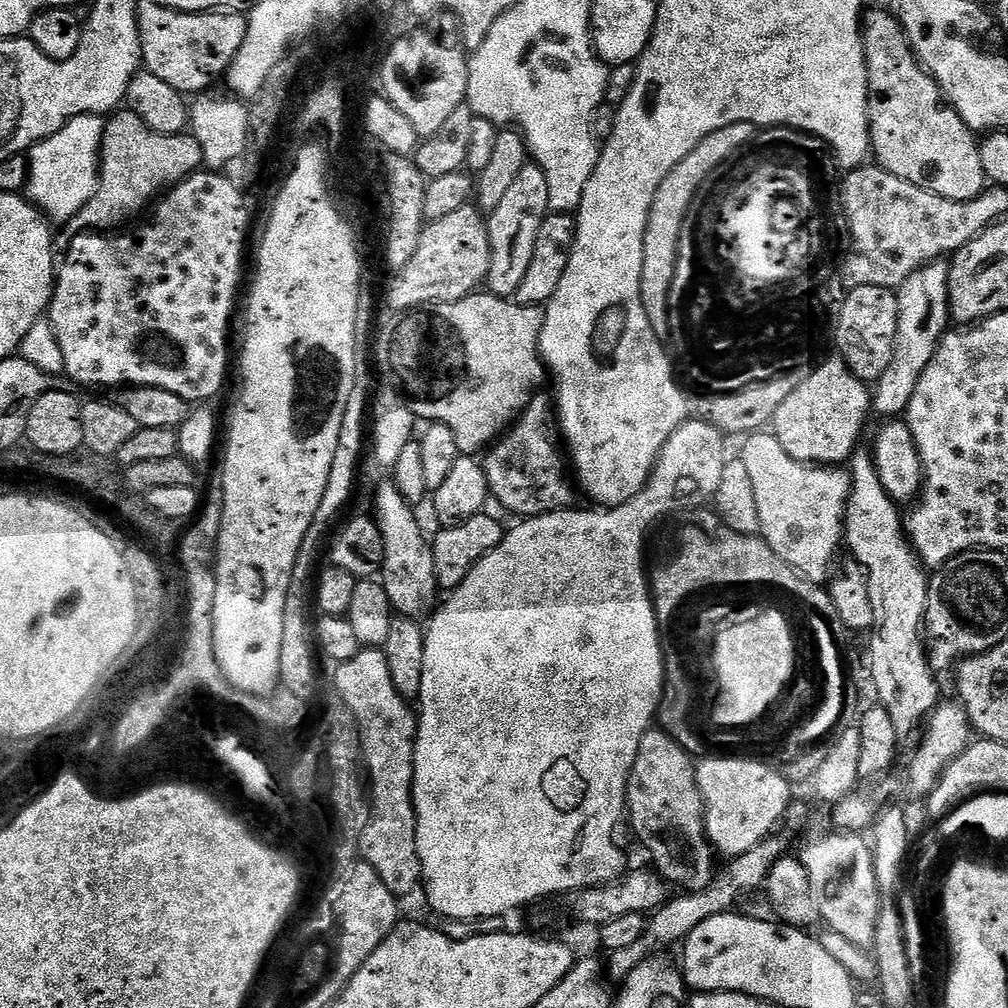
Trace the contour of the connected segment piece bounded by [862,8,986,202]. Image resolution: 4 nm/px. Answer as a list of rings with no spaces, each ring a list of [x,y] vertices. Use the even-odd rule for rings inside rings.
[[[876,8],[862,16],[868,67],[868,133],[875,163],[906,182],[947,200],[966,202],[986,190],[980,140],[942,103],[936,80],[920,65],[899,19]]]

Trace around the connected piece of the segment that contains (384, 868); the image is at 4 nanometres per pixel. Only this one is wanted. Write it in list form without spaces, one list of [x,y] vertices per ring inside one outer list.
[[[361,647],[358,654],[354,654],[354,658],[350,658],[346,662],[336,664],[336,688],[338,691],[339,699],[346,702],[346,706],[353,711],[354,718],[356,719],[357,726],[360,728],[360,745],[362,749],[362,760],[368,763],[368,776],[372,779],[372,792],[370,788],[370,807],[371,816],[368,819],[368,824],[361,832],[360,838],[360,853],[363,863],[369,864],[374,870],[378,872],[378,878],[382,878],[382,882],[386,882],[386,886],[397,898],[405,898],[412,891],[419,889],[422,884],[422,877],[424,871],[420,865],[418,858],[418,822],[416,821],[416,811],[414,810],[414,802],[412,801],[412,783],[414,782],[414,746],[416,745],[416,729],[418,727],[418,716],[414,711],[413,705],[409,701],[402,698],[402,694],[398,694],[398,690],[394,690],[394,678],[390,678],[390,666],[386,666],[386,658],[383,651],[379,648],[366,648]]]

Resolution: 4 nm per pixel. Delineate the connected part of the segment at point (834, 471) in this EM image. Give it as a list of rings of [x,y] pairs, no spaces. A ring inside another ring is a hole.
[[[768,430],[749,435],[745,440],[748,441],[742,459],[754,486],[754,498],[758,498],[759,535],[778,558],[785,560],[805,580],[823,585],[829,579],[836,551],[842,548],[844,507],[852,489],[851,475],[840,466],[803,464],[790,458]]]

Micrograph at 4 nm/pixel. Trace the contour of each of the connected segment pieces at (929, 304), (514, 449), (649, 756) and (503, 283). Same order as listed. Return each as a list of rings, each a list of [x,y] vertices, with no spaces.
[[[933,262],[922,266],[896,292],[898,302],[898,330],[894,358],[886,366],[886,374],[875,381],[872,392],[872,412],[880,418],[900,418],[907,413],[910,398],[914,398],[914,386],[922,378],[922,370],[930,366],[930,358],[936,353],[940,340],[950,328],[948,311],[948,264]]]
[[[544,395],[532,397],[508,431],[487,449],[482,460],[491,499],[497,500],[506,511],[513,512],[516,518],[562,512],[575,505],[572,503],[576,500],[577,489],[570,479],[570,472],[558,443],[554,400],[551,395]]]
[[[649,730],[642,738],[642,742],[638,746],[638,758],[632,767],[632,773],[628,779],[628,799],[626,801],[626,816],[627,819],[632,819],[632,828],[636,831],[636,836],[640,839],[642,847],[648,851],[648,856],[653,860],[655,871],[659,872],[664,877],[669,885],[675,886],[677,889],[683,890],[685,893],[691,894],[694,892],[701,892],[709,884],[713,883],[714,875],[712,876],[712,856],[714,857],[714,849],[706,839],[706,829],[704,826],[704,799],[700,797],[700,788],[696,785],[696,769],[694,767],[694,760],[689,753],[684,751],[684,747],[676,741],[672,736],[668,735],[663,730]]]
[[[534,162],[522,166],[518,178],[506,190],[502,203],[487,217],[490,238],[490,268],[486,288],[491,295],[505,298],[515,297],[526,270],[530,268],[530,258],[534,256],[538,242],[538,230],[550,214],[550,186],[546,186],[546,174]]]

